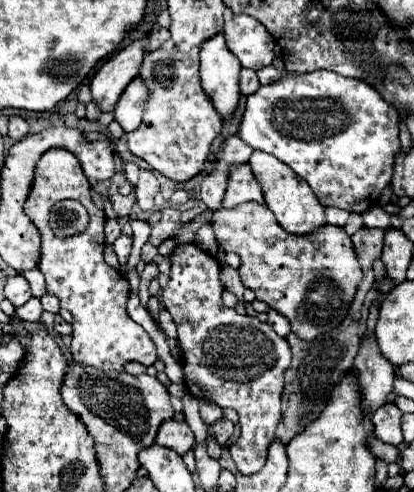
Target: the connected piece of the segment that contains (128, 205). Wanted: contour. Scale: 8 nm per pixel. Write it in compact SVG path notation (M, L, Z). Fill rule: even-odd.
M114 193L114 195L112 195L112 205L114 205L114 211L118 213L118 217L128 215L134 203L136 203L134 193L130 193L130 195L120 195L120 193Z

